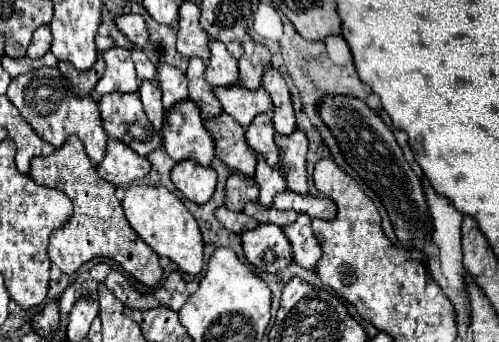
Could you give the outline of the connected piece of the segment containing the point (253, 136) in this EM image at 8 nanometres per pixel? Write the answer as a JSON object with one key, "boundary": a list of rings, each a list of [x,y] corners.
{"boundary":[[[258,115],[246,129],[246,143],[256,155],[264,157],[264,161],[268,161],[270,167],[278,167],[280,163],[280,153],[274,145],[274,135],[276,131],[270,115]]]}

